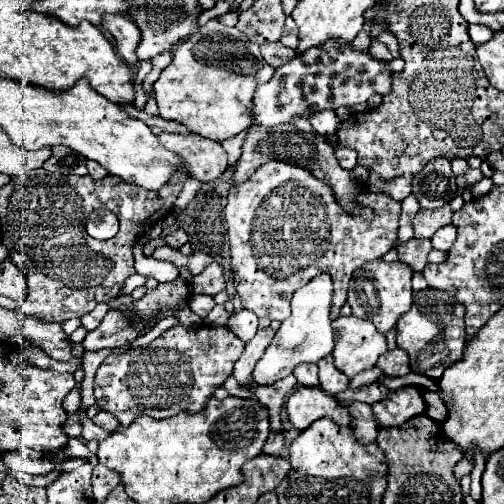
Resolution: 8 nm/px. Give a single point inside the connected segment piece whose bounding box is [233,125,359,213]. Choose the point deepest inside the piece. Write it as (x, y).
(284, 143)

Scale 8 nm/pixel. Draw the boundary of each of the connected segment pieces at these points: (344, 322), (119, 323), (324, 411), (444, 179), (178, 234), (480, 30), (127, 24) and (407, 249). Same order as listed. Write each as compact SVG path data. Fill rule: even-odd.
M355 315L339 317L333 321L335 327L335 349L333 359L335 367L347 377L375 367L379 355L387 351L385 335L371 325L367 319Z
M111 309L101 325L95 331L89 331L83 349L85 351L99 351L99 349L119 349L127 341L133 341L139 337L137 327L131 327L127 321L127 315L121 311Z
M299 387L287 399L287 413L297 431L305 431L313 421L329 417L339 425L349 425L351 417L331 395L319 387Z
M435 159L415 175L413 195L419 199L423 209L437 209L449 203L457 195L455 175L451 171L449 159Z
M183 229L169 231L167 237L165 237L165 245L167 247L173 247L173 249L181 249L185 243L187 243L187 233Z
M469 25L469 37L475 45L481 45L485 41L489 41L493 35L493 31L487 25Z
M107 15L101 21L103 29L107 29L115 43L117 43L117 53L129 63L135 65L137 57L135 57L135 49L139 45L139 29L133 25L133 21L125 15Z
M411 239L409 243L397 245L399 259L405 261L413 271L423 271L427 265L427 255L431 251L431 241L429 239Z

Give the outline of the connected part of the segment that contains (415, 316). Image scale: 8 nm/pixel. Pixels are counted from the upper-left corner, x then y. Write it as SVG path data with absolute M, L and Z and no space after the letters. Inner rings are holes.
M427 287L413 295L413 305L409 313L403 313L403 317L399 317L395 325L397 347L407 351L413 373L421 373L437 381L441 379L447 367L463 359L463 351L467 345L463 317L465 317L463 305L459 305L459 301L455 301L455 297L451 297L449 293Z

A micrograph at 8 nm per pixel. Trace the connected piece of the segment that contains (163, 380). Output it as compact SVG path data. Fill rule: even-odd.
M181 323L161 333L147 347L111 353L95 375L95 397L103 411L109 411L123 427L135 417L171 417L181 411L203 411L209 397L233 375L233 365L243 353L243 341L227 327L187 329Z

